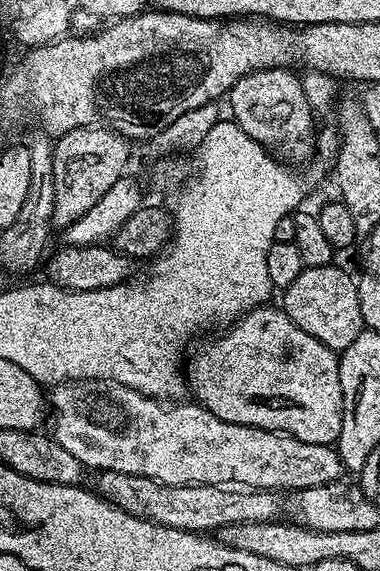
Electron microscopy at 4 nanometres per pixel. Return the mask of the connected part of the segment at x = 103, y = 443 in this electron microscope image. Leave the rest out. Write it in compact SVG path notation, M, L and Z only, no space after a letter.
M77 378L74 382L57 382L50 390L50 433L66 452L74 455L89 471L126 472L146 476L162 484L175 486L226 486L235 484L253 490L295 492L318 484L341 481L345 473L338 452L332 446L306 444L289 434L263 430L218 420L206 407L180 400L175 404L148 398L134 388L126 388L110 378Z

